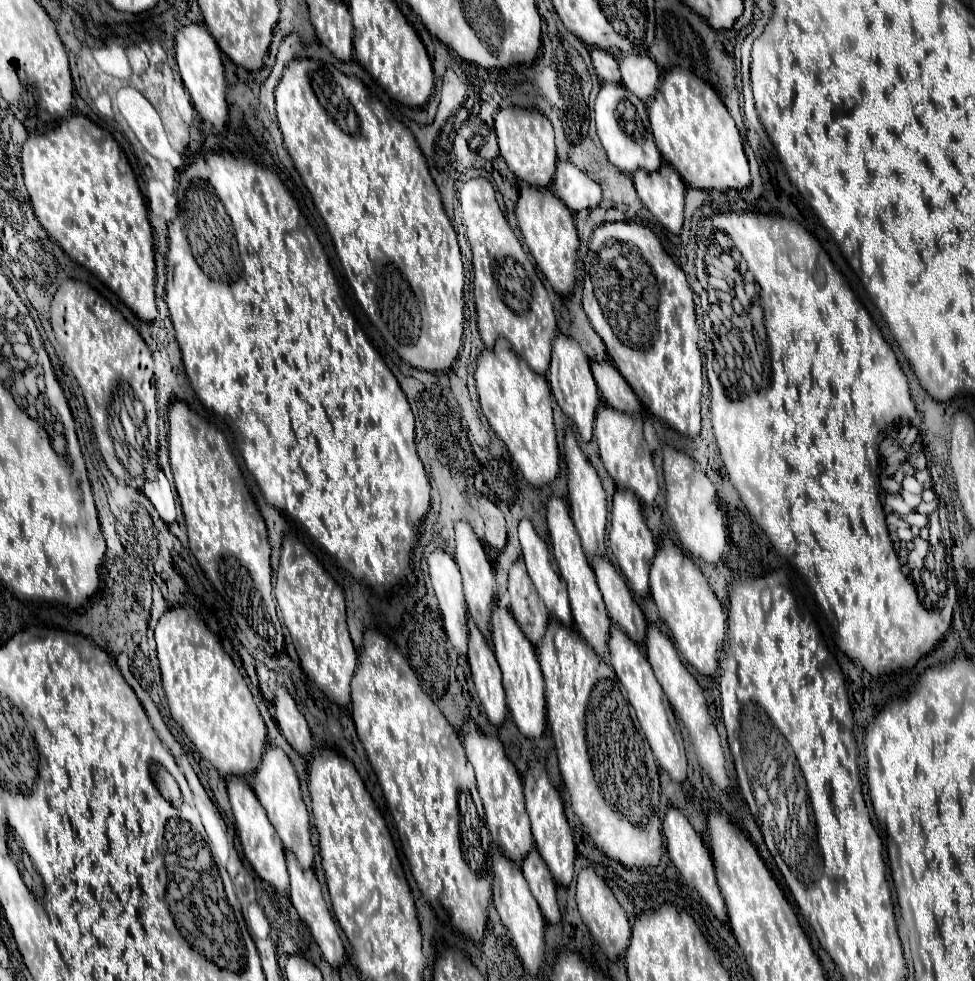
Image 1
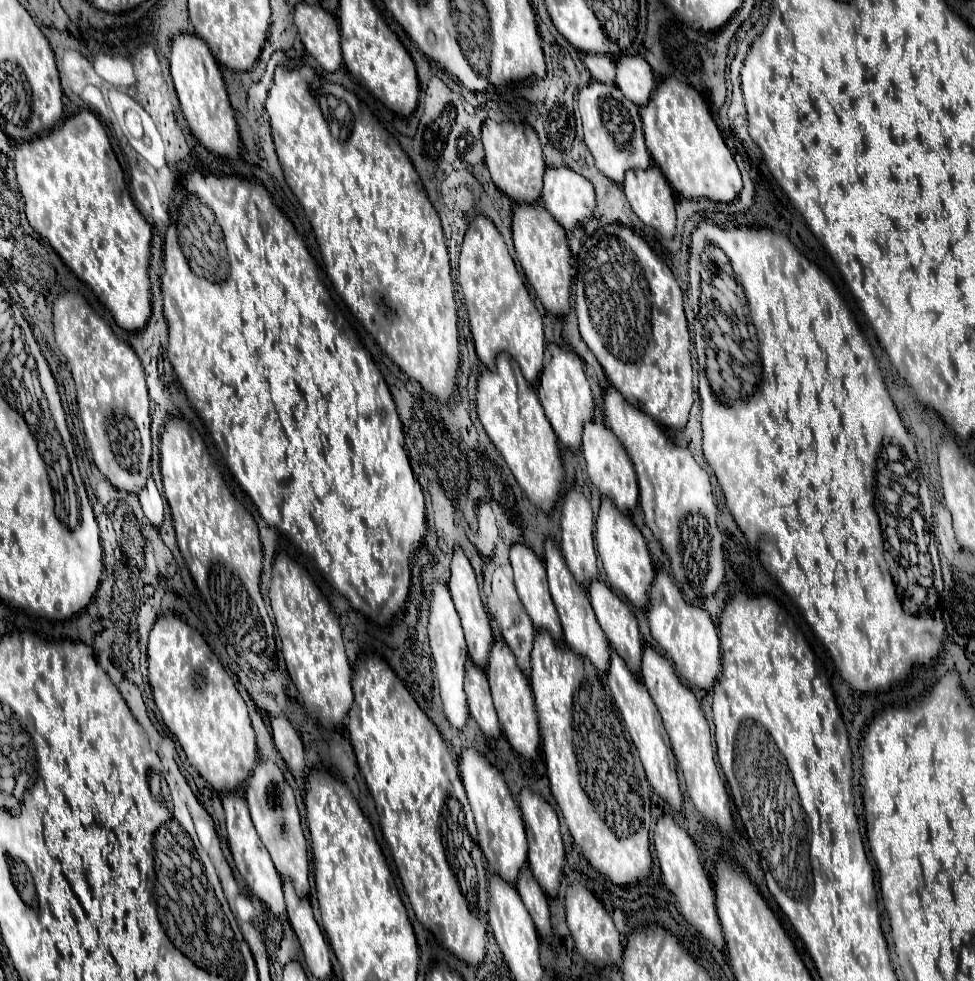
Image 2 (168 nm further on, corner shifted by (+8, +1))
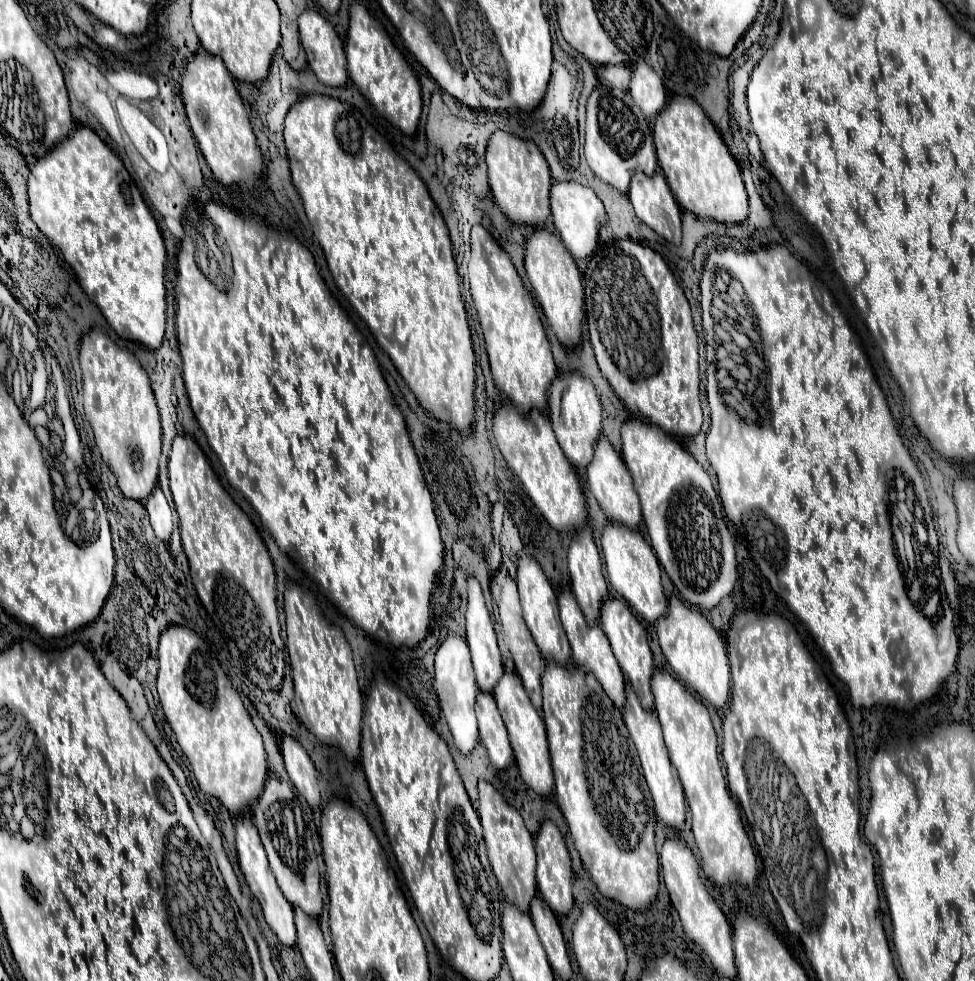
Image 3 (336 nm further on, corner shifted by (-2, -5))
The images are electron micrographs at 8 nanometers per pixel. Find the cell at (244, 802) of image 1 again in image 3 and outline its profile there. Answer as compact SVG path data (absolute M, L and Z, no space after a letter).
M240 817L236 819L236 849L238 849L238 861L240 861L240 869L244 873L244 879L252 891L252 895L260 901L262 905L262 911L264 911L264 917L270 925L270 929L278 935L278 939L284 943L284 945L290 945L294 947L296 945L296 927L294 927L294 907L286 901L286 897L280 893L280 889L276 887L278 883L274 881L274 875L270 871L270 865L268 865L268 857L266 857L266 851L262 849L262 841L258 837L258 829L254 829L254 823L252 819L248 817Z

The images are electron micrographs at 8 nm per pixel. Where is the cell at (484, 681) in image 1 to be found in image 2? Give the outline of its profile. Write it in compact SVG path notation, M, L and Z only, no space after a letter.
M468 659L468 667L466 667L466 687L464 689L466 689L466 695L468 695L470 715L478 723L480 731L486 737L498 739L502 729L500 729L498 717L496 717L496 711L494 711L486 673L484 673L484 669L476 667L470 659Z

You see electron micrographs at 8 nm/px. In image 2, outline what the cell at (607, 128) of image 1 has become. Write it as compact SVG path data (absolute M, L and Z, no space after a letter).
M592 81L588 87L584 87L578 95L578 109L582 115L582 127L584 127L584 141L594 157L594 165L598 167L600 173L604 173L608 179L614 183L624 181L624 173L628 169L646 169L650 165L650 155L644 145L644 131L642 131L642 121L630 121L630 135L626 135L626 125L622 127L622 141L614 141L612 133L606 129L606 123L602 119L602 109L600 109L600 99L612 95L614 85L606 85L600 81Z

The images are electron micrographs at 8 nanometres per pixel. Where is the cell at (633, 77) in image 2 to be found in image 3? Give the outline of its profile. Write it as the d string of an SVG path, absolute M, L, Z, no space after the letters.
M646 63L634 67L632 81L630 81L630 95L648 121L652 121L666 103L664 83L656 75L656 71Z

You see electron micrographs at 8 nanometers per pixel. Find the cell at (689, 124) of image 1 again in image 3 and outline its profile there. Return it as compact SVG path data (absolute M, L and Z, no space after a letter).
M686 95L674 97L654 121L654 145L664 177L682 209L720 223L742 223L748 217L748 195L740 167L704 109Z

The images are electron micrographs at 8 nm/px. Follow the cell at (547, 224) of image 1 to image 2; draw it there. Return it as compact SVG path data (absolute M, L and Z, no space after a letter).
M522 203L514 209L512 215L512 237L518 263L536 291L536 297L542 301L544 309L552 315L562 315L568 311L570 305L570 285L572 285L572 271L570 271L570 247L564 229L548 215L548 211L540 205Z

